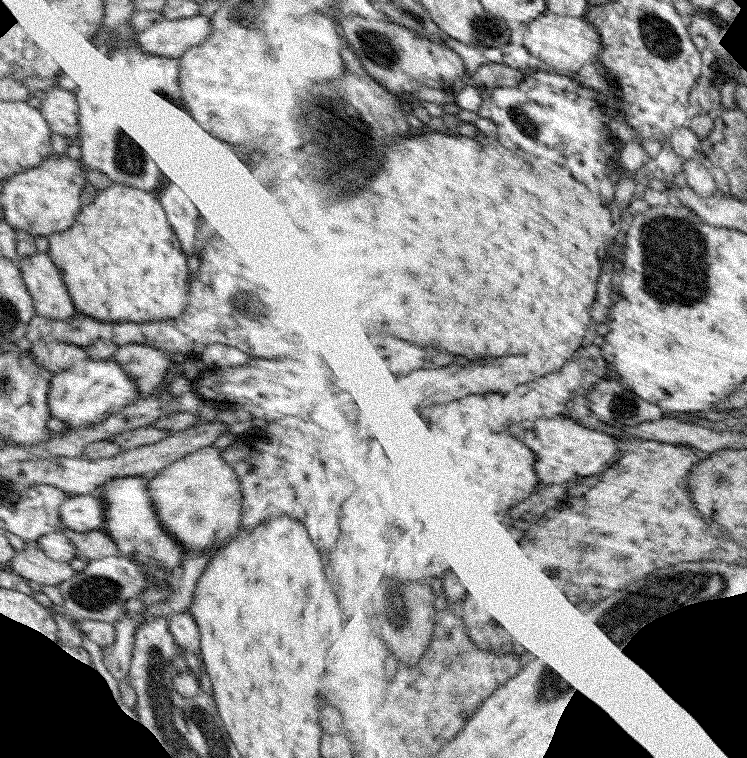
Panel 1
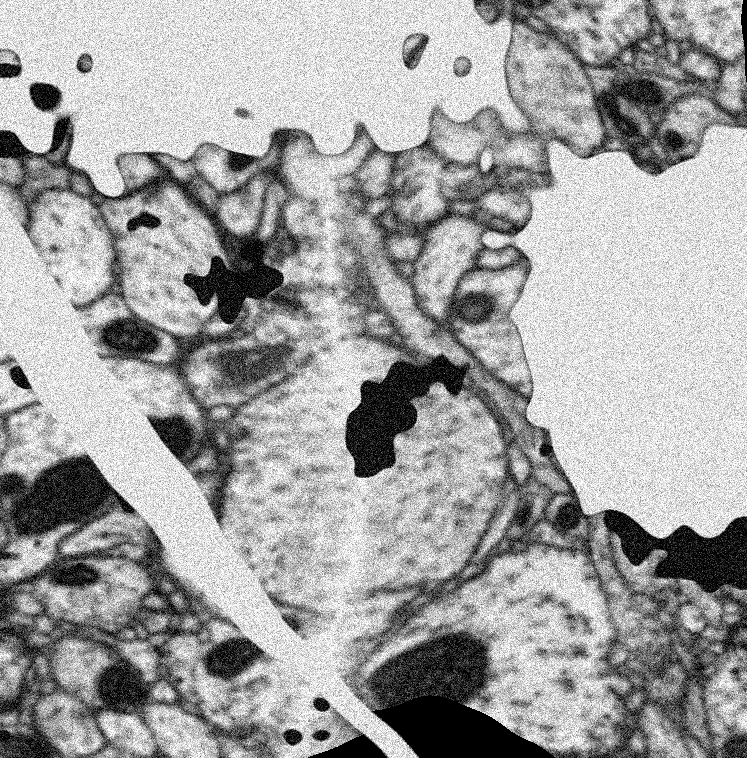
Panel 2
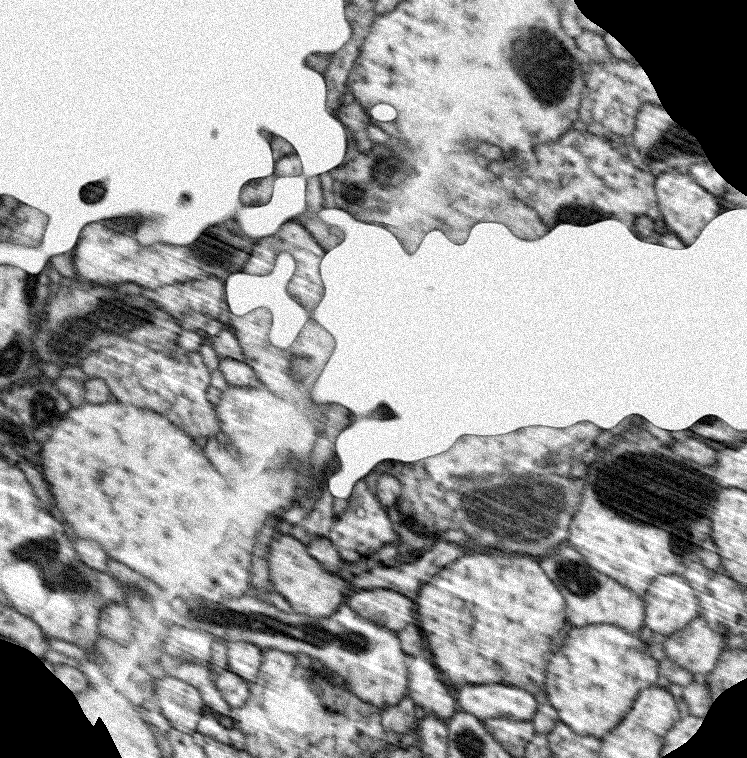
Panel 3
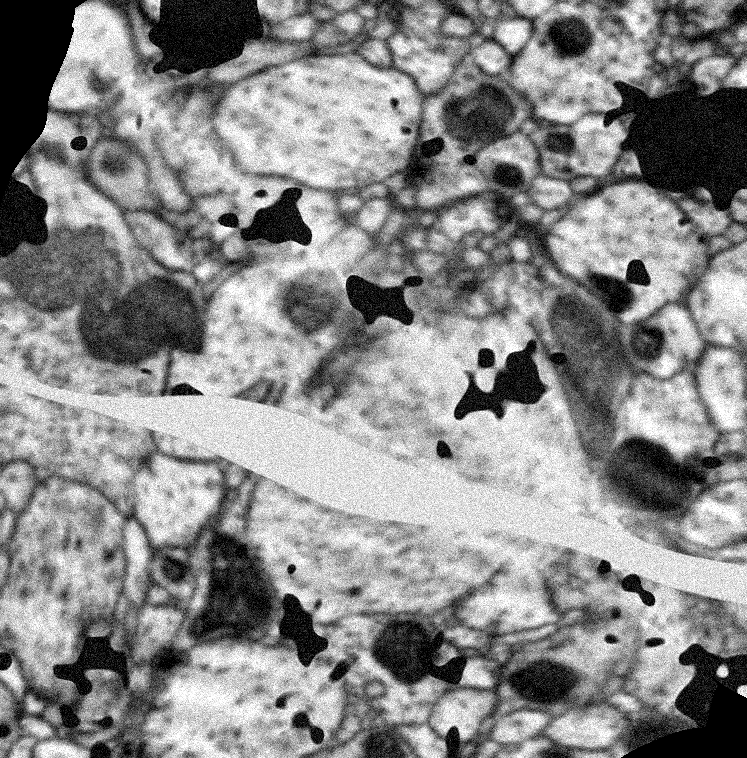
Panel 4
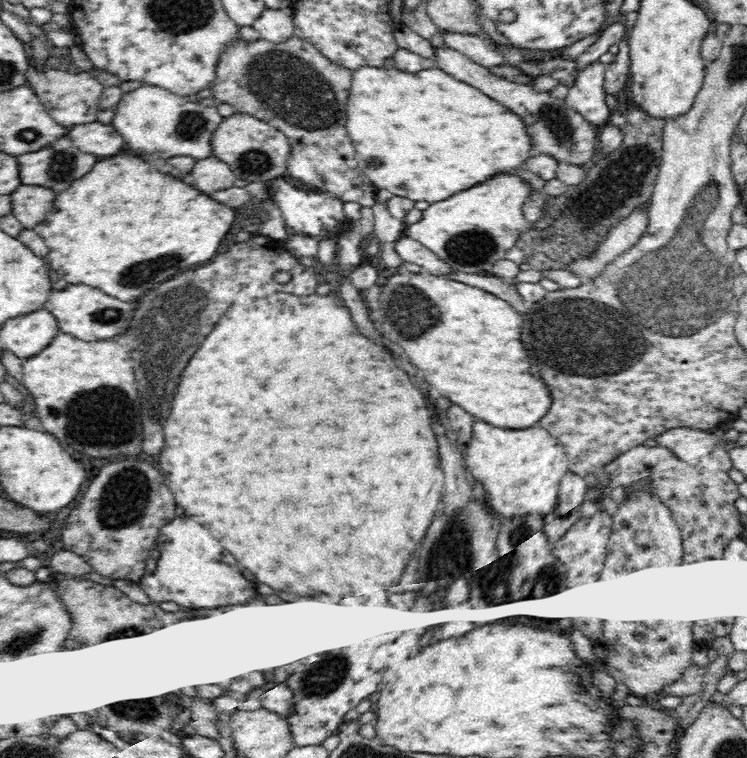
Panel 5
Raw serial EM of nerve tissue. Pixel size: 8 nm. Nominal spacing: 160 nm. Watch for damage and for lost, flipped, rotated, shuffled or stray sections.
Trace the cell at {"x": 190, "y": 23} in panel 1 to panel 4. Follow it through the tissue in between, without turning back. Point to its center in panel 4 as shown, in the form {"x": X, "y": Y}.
{"x": 718, "y": 377}

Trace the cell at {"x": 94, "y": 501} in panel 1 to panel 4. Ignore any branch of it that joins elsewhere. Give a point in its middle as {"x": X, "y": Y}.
{"x": 489, "y": 57}

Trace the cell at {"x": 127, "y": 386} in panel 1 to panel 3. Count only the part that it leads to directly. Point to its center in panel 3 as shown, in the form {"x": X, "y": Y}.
{"x": 371, "y": 661}

